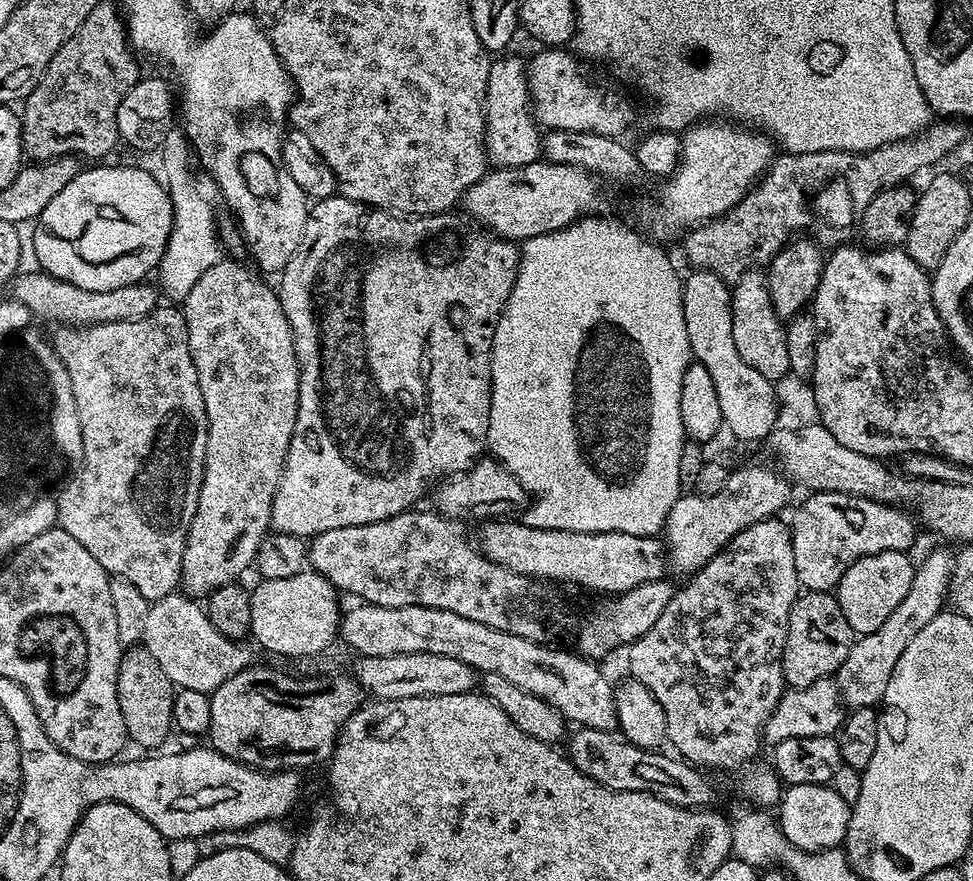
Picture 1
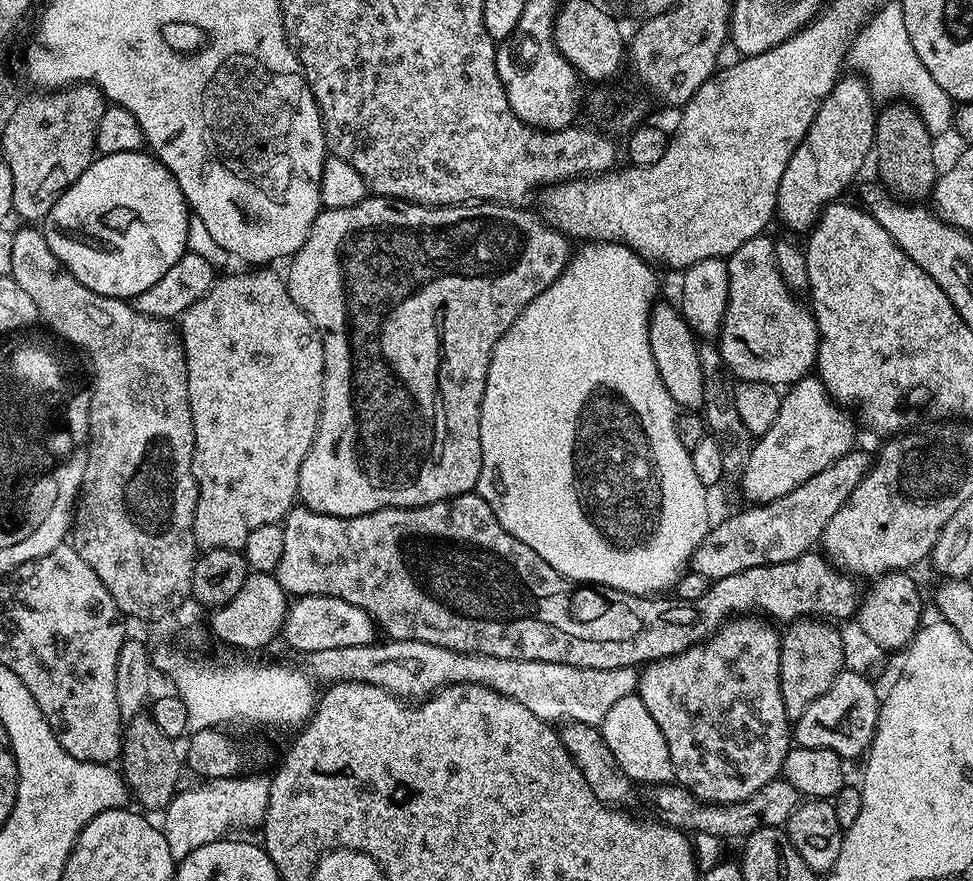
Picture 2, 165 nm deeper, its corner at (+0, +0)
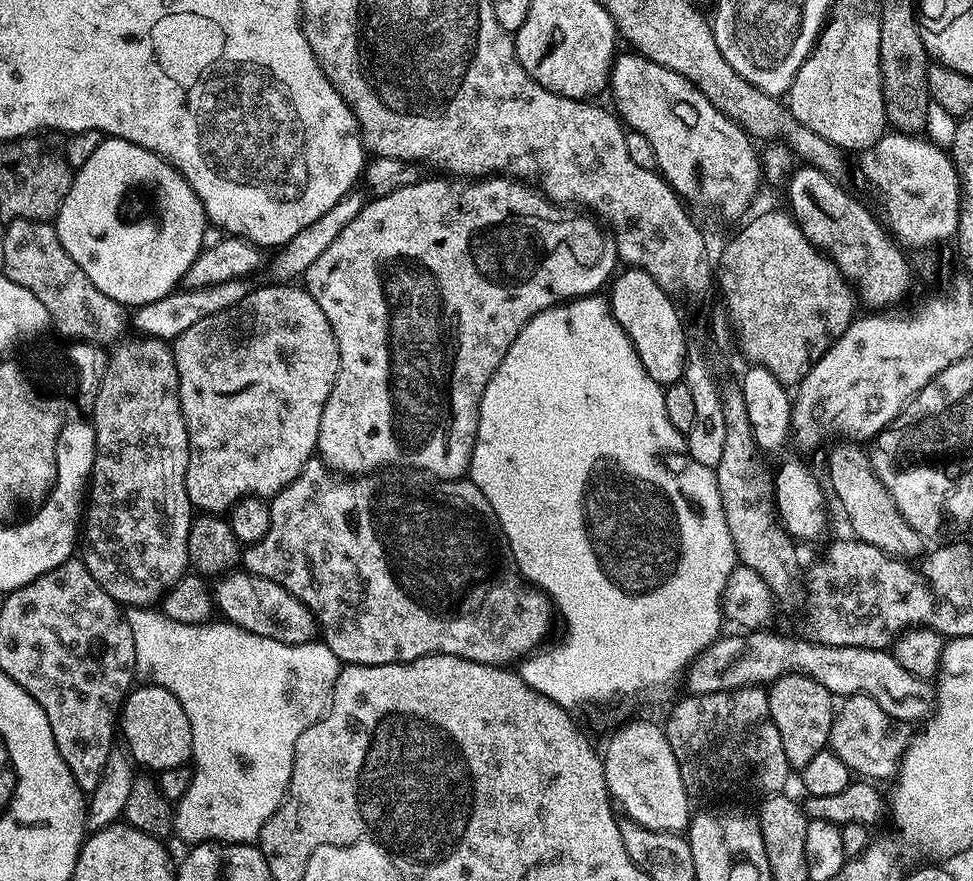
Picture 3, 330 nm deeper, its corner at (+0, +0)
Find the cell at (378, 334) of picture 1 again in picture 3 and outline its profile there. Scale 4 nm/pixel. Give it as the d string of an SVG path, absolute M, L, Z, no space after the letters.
M420 178L416 184L369 199L354 220L334 238L334 242L318 255L302 275L303 287L308 289L314 302L322 306L322 314L326 314L334 330L340 355L340 373L322 410L322 422L316 443L318 456L333 473L343 474L348 478L376 474L381 470L415 470L437 480L459 480L467 477L472 466L472 452L476 446L476 431L480 425L482 396L496 372L496 367L510 350L514 338L518 338L526 322L530 322L547 308L555 308L569 300L599 293L600 287L604 283L605 287L617 271L616 241L610 238L609 233L595 219L556 220L557 205L545 199L539 191L531 192L527 183L515 178L484 178L479 182L465 183L468 184L465 188L452 188L451 179L436 179L440 180Z

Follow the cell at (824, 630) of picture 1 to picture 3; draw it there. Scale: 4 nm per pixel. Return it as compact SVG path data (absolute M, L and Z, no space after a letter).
M789 672L772 681L767 689L770 718L774 718L774 726L778 726L778 734L782 738L782 750L786 750L788 767L799 770L814 758L814 754L825 751L829 747L828 735L832 729L834 715L834 697L826 686L802 672Z

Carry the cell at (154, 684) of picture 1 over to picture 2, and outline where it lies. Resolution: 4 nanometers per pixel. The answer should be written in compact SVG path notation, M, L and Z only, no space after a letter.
M141 714L127 721L122 732L118 768L128 784L131 799L137 800L141 809L159 813L176 797L181 787L180 775L186 772L186 748L180 743L177 737L162 734L151 715Z

